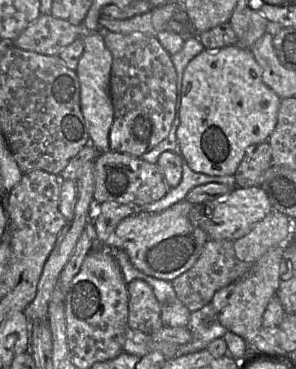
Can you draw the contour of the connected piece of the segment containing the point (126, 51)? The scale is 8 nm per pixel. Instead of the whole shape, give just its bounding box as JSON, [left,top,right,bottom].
[99,28,175,158]

